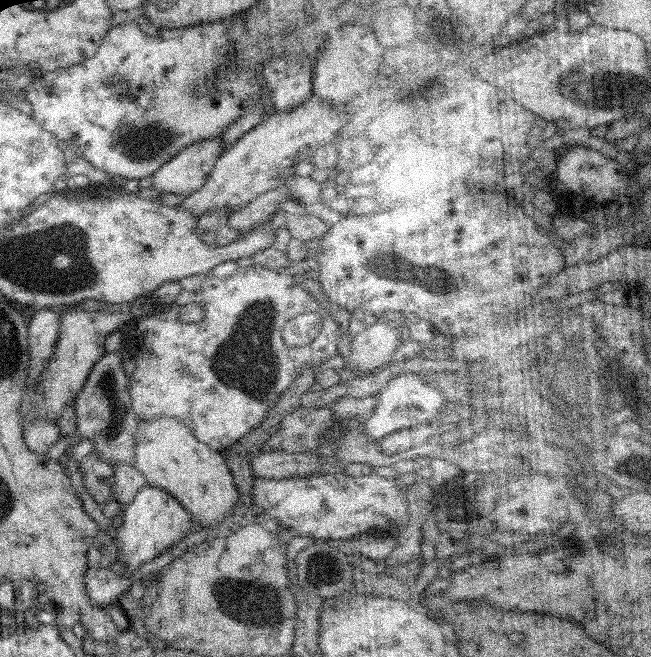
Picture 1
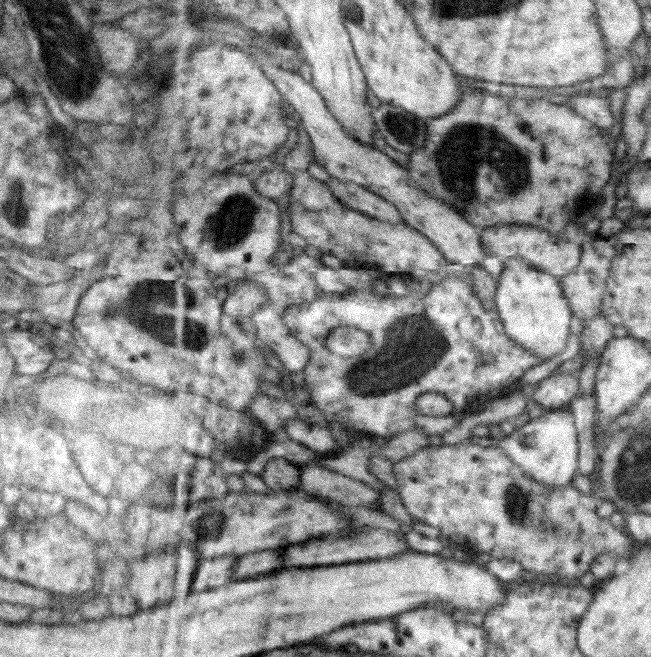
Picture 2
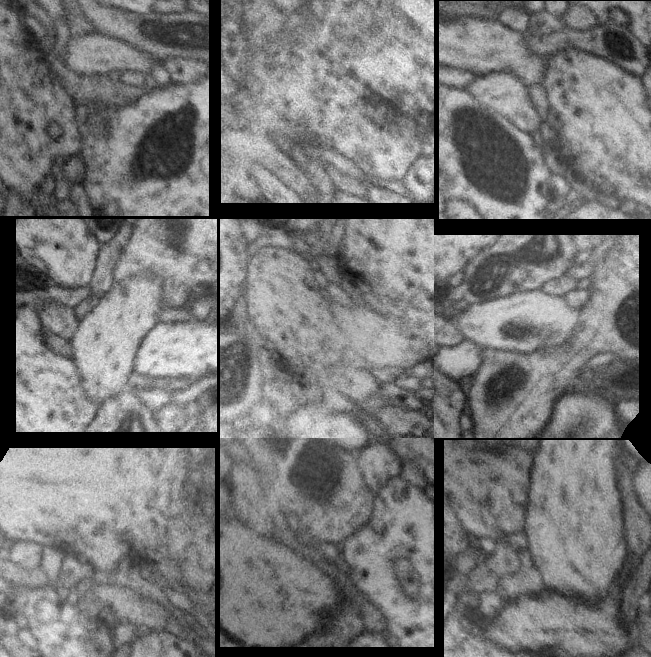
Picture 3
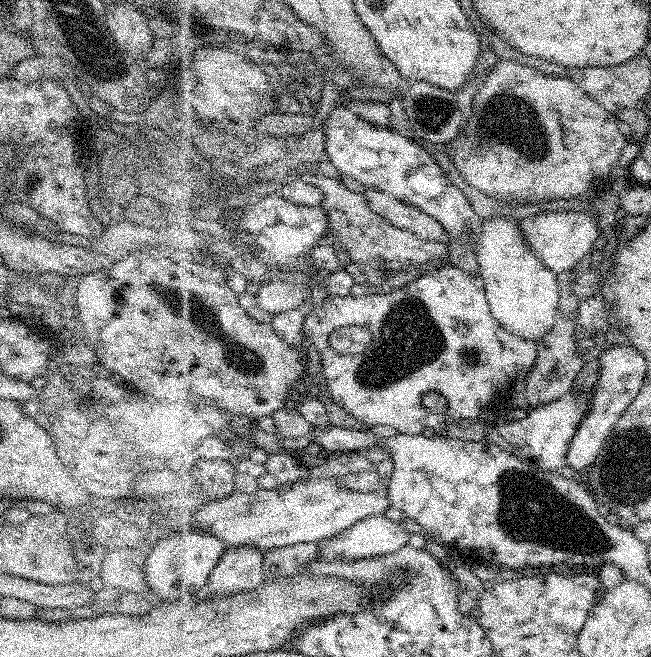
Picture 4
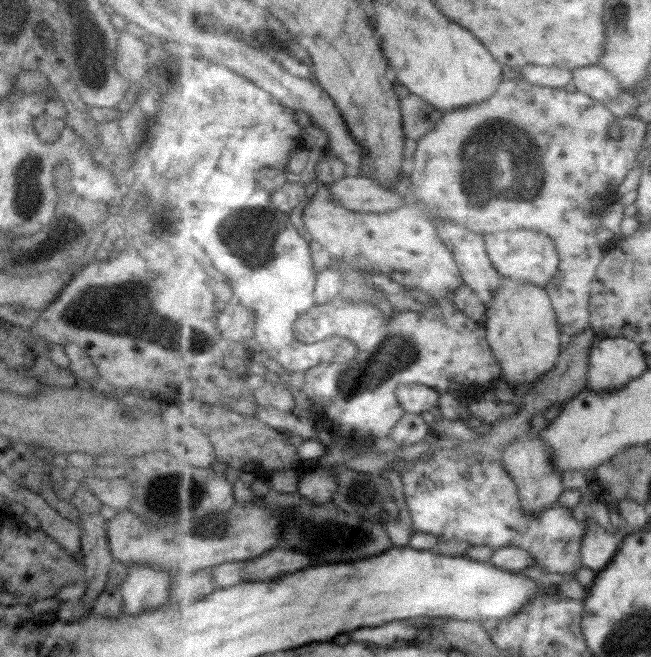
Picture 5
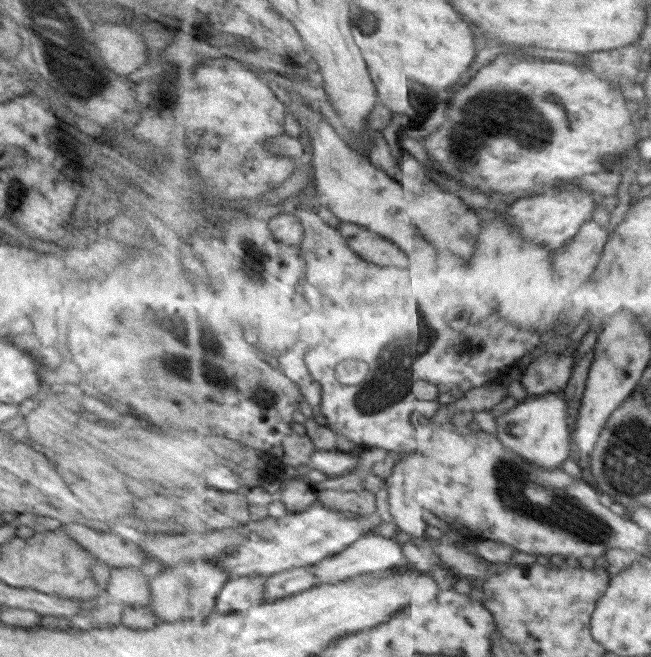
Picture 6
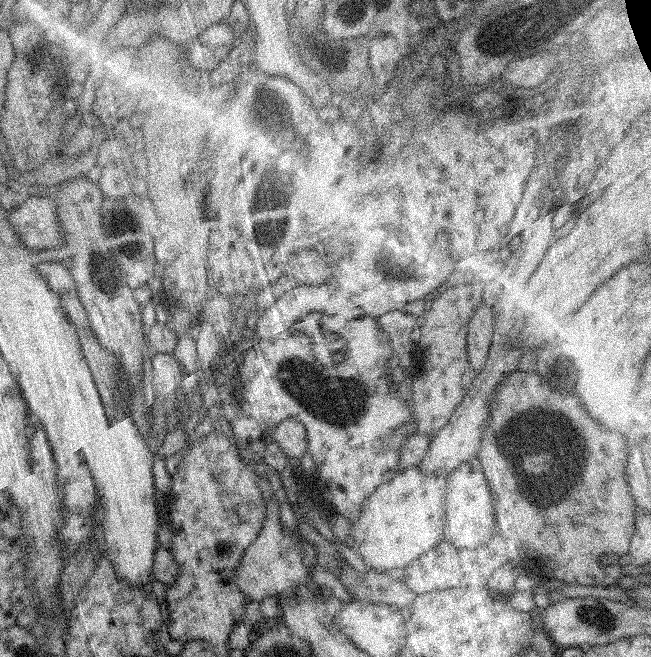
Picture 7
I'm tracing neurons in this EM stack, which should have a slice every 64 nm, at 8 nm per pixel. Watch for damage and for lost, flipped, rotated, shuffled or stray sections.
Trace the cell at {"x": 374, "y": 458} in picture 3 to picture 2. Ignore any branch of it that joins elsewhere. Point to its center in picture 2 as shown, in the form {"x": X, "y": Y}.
{"x": 212, "y": 575}

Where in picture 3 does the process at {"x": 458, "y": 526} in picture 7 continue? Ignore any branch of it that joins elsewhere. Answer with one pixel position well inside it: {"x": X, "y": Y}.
{"x": 185, "y": 348}

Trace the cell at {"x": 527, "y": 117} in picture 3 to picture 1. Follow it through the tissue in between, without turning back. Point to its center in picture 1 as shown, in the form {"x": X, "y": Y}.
{"x": 184, "y": 173}

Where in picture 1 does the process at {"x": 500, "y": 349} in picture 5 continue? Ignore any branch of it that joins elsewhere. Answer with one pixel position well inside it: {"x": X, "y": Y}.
{"x": 167, "y": 457}

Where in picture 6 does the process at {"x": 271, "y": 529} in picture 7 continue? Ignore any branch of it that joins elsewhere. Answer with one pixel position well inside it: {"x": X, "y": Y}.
{"x": 538, "y": 430}

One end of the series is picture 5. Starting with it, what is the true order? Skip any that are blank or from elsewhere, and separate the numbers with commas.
5, 7, 2, 6, 4, 1, 3

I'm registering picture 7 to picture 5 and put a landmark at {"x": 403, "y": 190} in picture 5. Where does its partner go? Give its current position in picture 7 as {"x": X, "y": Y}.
{"x": 492, "y": 364}

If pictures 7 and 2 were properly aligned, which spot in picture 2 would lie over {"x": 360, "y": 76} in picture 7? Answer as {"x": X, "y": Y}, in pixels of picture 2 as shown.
{"x": 80, "y": 224}

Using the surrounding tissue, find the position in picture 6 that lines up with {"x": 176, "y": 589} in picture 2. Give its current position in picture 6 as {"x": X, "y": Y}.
{"x": 192, "y": 609}

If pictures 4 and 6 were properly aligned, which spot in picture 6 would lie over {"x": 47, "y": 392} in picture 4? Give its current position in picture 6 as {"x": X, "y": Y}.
{"x": 40, "y": 413}

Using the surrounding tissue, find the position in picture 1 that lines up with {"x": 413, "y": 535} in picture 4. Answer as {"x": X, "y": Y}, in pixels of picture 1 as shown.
{"x": 155, "y": 183}

